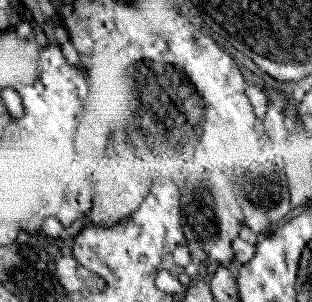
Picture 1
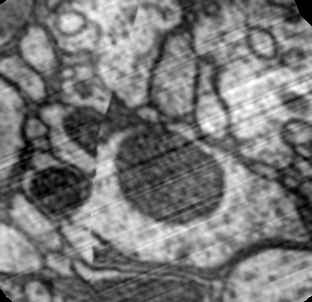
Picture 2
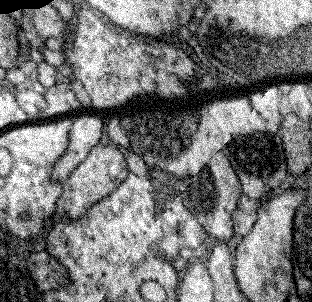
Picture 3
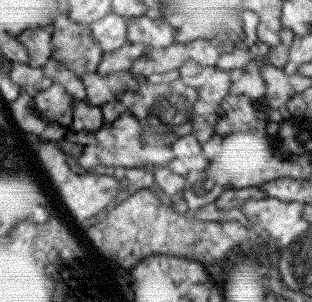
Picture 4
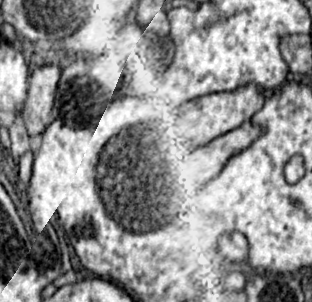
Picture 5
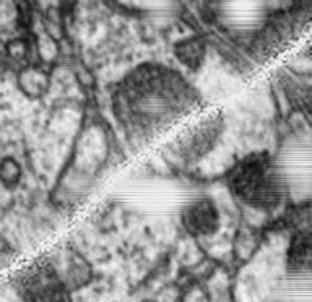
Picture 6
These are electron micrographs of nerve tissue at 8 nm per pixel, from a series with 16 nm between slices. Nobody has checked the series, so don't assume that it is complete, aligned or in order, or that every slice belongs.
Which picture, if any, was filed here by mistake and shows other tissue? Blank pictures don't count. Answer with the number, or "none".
4

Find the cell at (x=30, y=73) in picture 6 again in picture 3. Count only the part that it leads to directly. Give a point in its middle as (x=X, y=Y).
(x=32, y=103)

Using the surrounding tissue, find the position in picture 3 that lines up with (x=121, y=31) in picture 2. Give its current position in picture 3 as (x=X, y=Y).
(x=91, y=280)

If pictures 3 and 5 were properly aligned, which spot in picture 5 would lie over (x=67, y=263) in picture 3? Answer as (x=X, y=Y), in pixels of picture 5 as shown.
(x=275, y=51)

